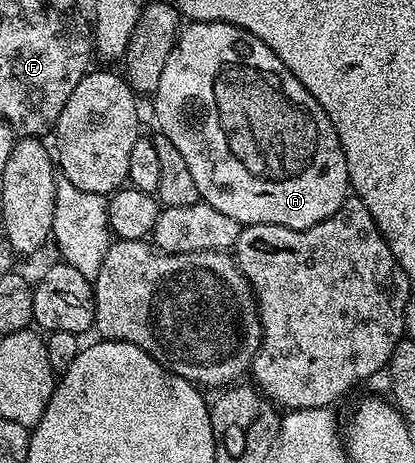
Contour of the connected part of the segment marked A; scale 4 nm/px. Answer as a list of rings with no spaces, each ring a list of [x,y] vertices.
[[[188,21],[180,29],[173,52],[169,52],[169,60],[165,60],[165,72],[161,72],[161,84],[157,84],[153,101],[157,111],[158,129],[166,138],[173,140],[177,152],[181,152],[189,173],[197,184],[200,199],[217,208],[217,212],[225,212],[225,216],[233,216],[233,220],[237,220],[243,226],[277,224],[294,230],[313,228],[313,224],[321,224],[321,220],[333,216],[333,212],[337,212],[337,208],[341,208],[341,204],[349,196],[351,181],[345,152],[323,106],[317,104],[317,100],[313,100],[305,84],[301,84],[301,80],[297,80],[297,76],[293,76],[293,72],[289,72],[289,68],[281,64],[278,56],[264,42],[257,40],[257,36],[253,36],[248,30],[242,30],[240,26],[234,26],[231,22]]]

